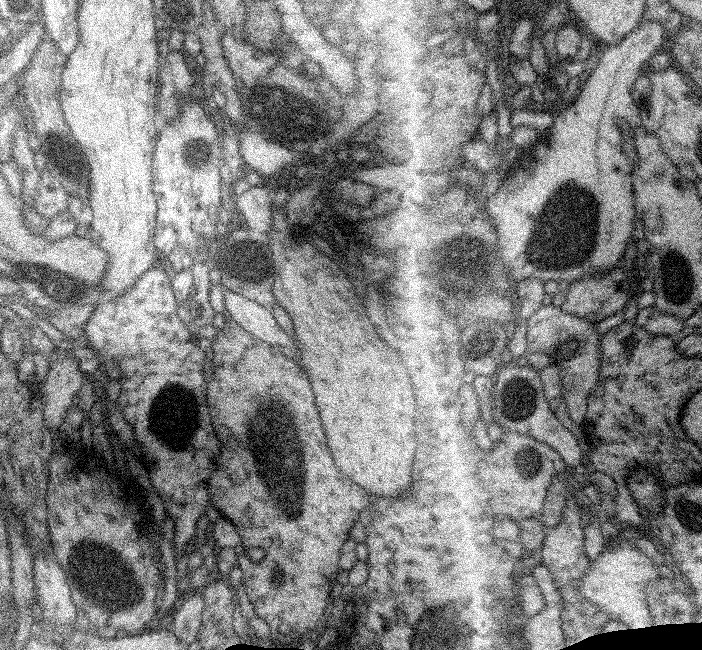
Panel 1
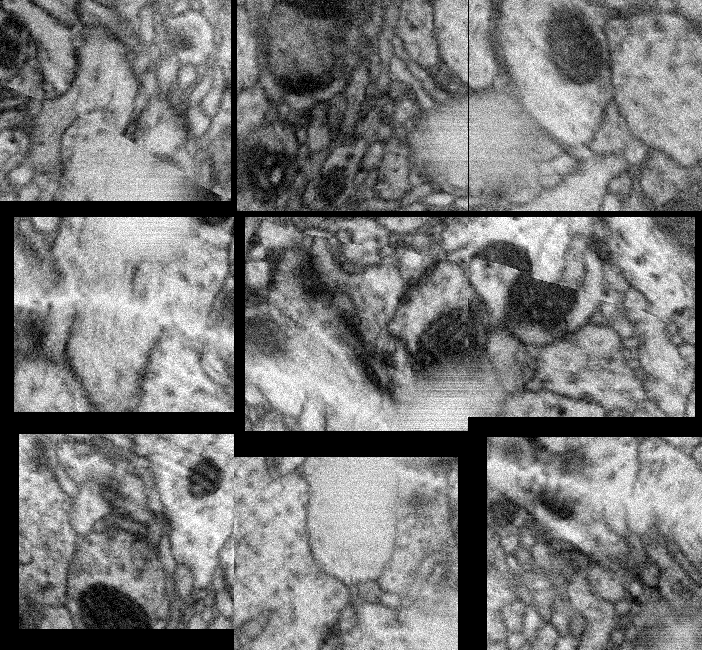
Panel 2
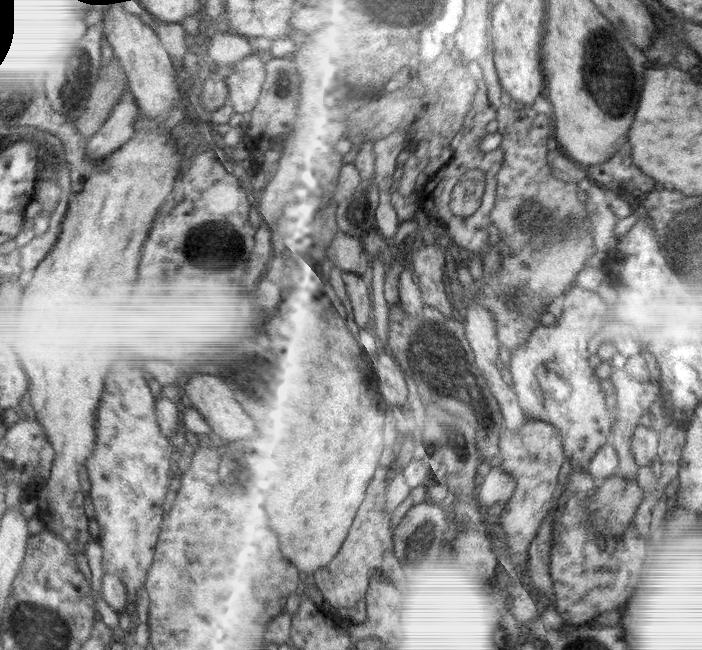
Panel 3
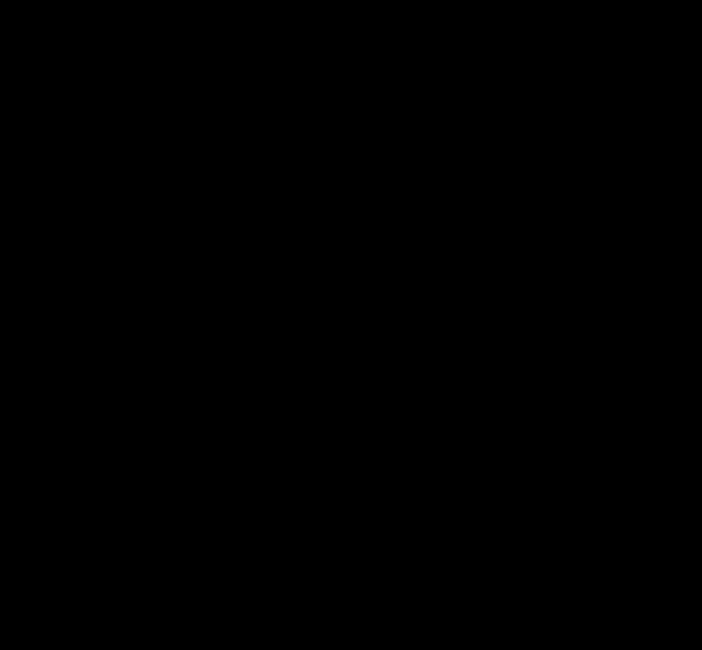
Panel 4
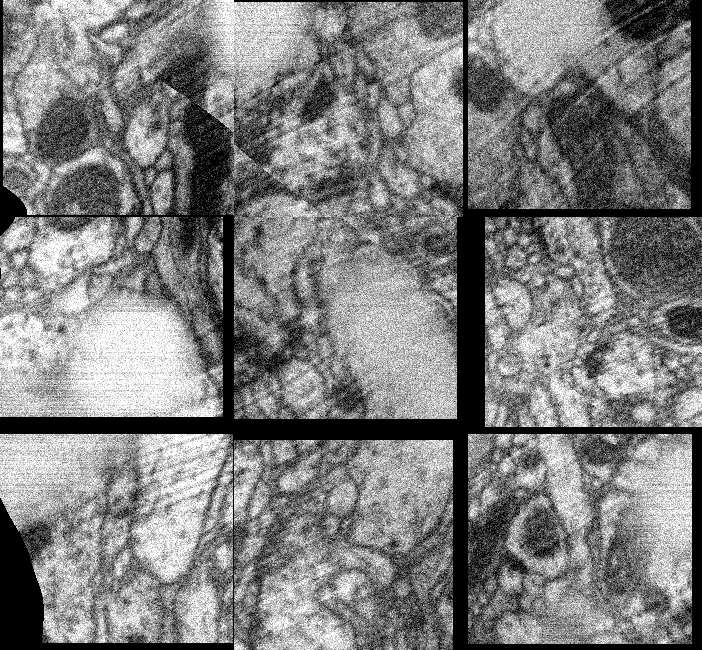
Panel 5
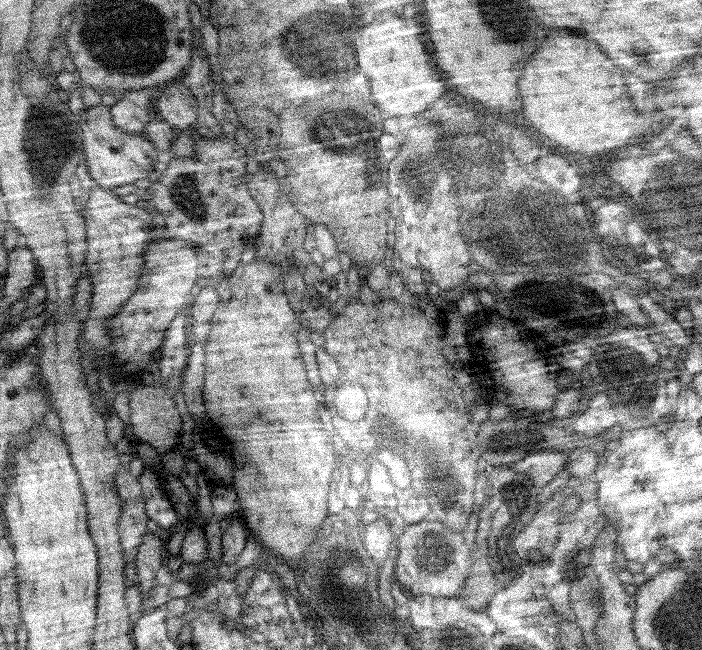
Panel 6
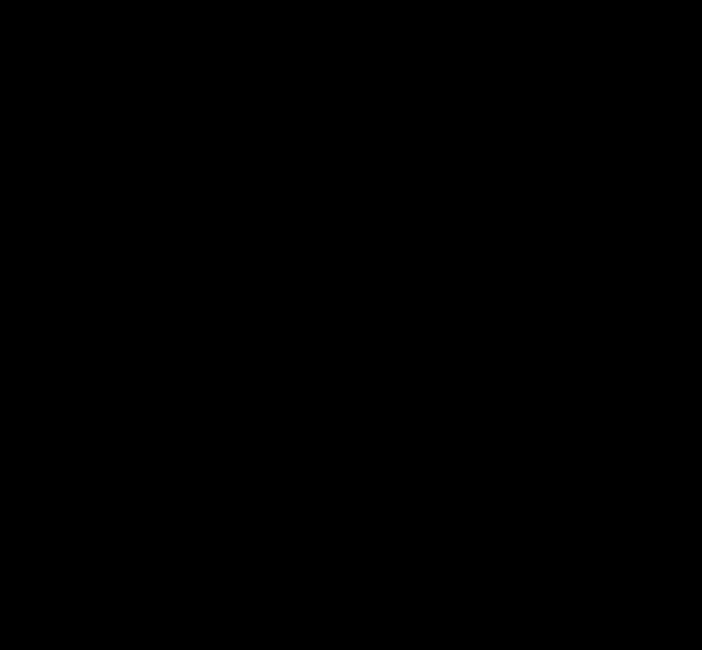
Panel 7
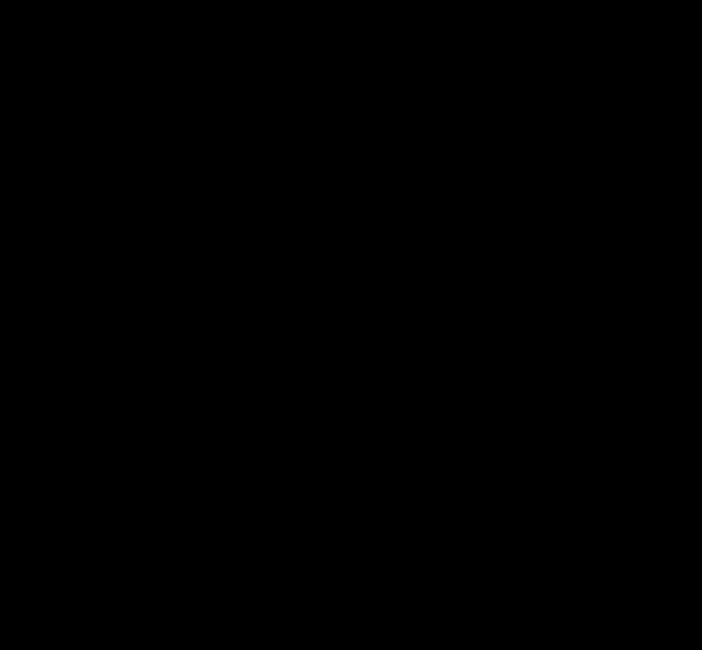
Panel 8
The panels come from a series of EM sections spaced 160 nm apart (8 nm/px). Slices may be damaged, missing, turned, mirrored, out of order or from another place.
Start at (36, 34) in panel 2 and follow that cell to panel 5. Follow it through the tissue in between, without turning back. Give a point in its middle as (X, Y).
(163, 191)

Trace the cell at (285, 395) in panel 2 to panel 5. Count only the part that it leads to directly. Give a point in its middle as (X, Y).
(302, 388)

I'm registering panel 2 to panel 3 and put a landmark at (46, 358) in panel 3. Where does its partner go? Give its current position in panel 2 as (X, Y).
(93, 370)

